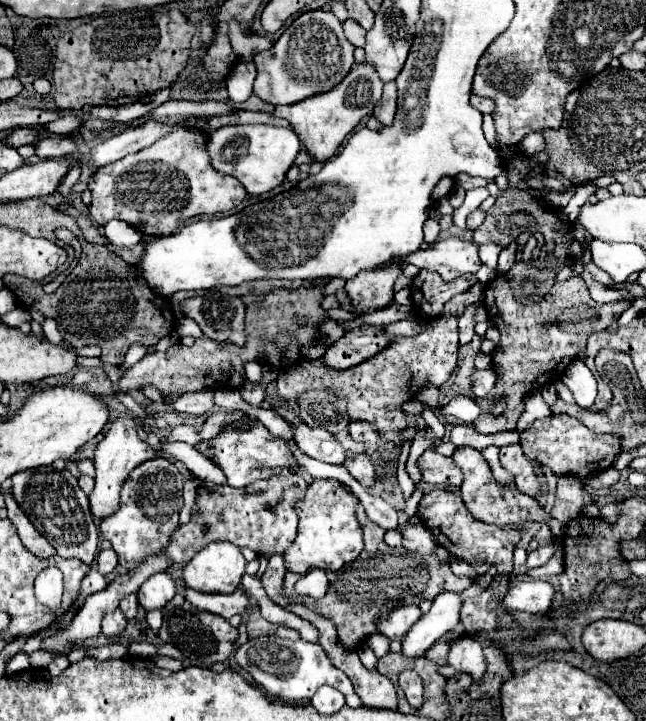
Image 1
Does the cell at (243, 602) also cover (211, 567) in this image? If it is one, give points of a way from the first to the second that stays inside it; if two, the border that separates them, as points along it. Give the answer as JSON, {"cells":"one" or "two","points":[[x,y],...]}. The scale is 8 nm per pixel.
{"cells":"two","points":[[186,587],[192,588],[193,590],[198,590],[199,592],[228,594],[233,593],[238,587],[241,586]]}

